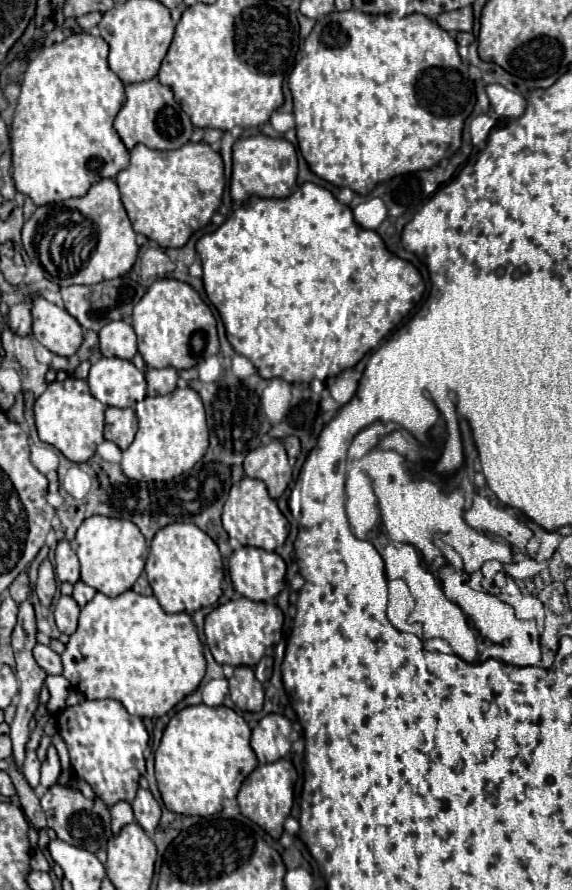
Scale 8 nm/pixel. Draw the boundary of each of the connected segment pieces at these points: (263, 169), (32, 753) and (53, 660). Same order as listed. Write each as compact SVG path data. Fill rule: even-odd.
M252 135L246 139L238 139L232 147L232 179L230 179L230 195L236 205L248 197L288 197L296 185L298 159L296 149L286 139L270 139L266 135Z
M38 723L38 727L32 731L30 741L26 745L26 761L24 761L24 777L30 783L30 787L36 787L40 783L40 761L36 757L36 747L40 743L42 737L42 725Z
M38 643L38 645L34 647L34 659L36 659L36 663L38 663L48 675L62 675L60 655L56 655L50 647Z

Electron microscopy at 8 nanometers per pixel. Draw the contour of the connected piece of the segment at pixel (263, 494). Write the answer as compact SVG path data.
M242 477L238 483L232 485L222 511L222 525L232 539L240 541L240 545L260 547L266 551L276 551L278 547L284 545L288 537L288 521L280 513L276 501L268 495L266 485L258 479L248 477Z

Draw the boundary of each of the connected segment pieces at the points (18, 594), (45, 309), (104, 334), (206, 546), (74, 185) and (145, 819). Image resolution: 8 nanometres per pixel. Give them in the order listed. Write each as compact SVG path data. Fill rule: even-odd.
M20 573L14 579L14 583L10 585L10 595L12 595L12 599L16 603L22 603L22 601L28 599L28 595L30 595L30 581L28 581L28 575L26 573Z
M36 295L36 301L32 301L32 319L32 335L48 351L62 357L70 357L78 351L84 339L82 327L66 309Z
M112 321L104 325L98 333L100 337L100 353L104 357L124 357L130 361L136 355L136 335L130 323Z
M172 523L160 529L146 559L148 583L166 613L194 615L202 607L212 607L222 595L224 565L216 543L192 523Z
M74 33L62 43L42 47L28 63L12 119L12 165L16 189L28 195L36 205L82 197L96 181L104 177L114 179L128 167L128 151L112 127L116 113L126 101L124 85L118 75L110 71L106 57L108 43L102 37Z
M138 789L136 799L132 801L132 809L134 809L134 819L136 823L146 831L146 833L154 833L156 825L160 821L160 805L156 803L156 799L152 797L150 791L146 789Z

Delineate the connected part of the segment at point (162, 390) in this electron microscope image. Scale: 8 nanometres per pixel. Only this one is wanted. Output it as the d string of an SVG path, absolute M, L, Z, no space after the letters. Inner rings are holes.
M172 367L166 369L146 369L146 383L148 383L148 395L168 395L176 389L178 371Z

